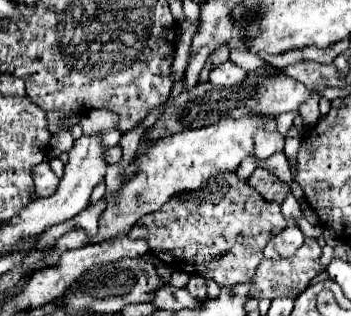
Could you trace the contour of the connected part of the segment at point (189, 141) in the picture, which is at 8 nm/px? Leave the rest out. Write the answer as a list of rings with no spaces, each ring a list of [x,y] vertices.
[[[248,113],[240,119],[222,119],[216,125],[176,133],[170,141],[162,141],[158,149],[150,149],[150,157],[146,157],[146,161],[142,161],[142,169],[138,169],[138,177],[134,177],[130,185],[122,185],[120,195],[116,193],[110,197],[98,223],[98,235],[92,243],[120,233],[126,235],[142,215],[162,209],[170,197],[184,191],[196,191],[218,173],[236,171],[240,161],[254,153],[254,133],[260,127],[268,133],[276,133],[276,119],[272,115],[258,113]]]

